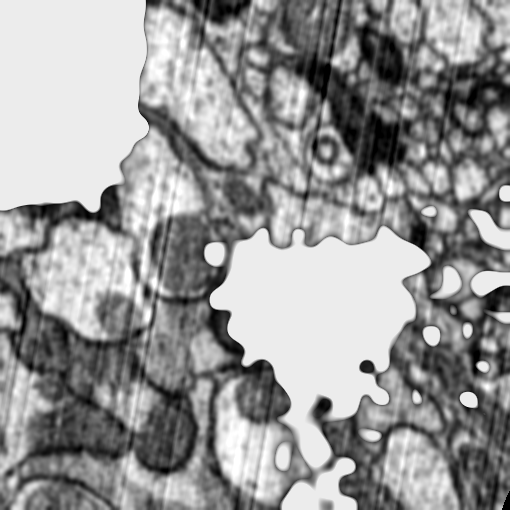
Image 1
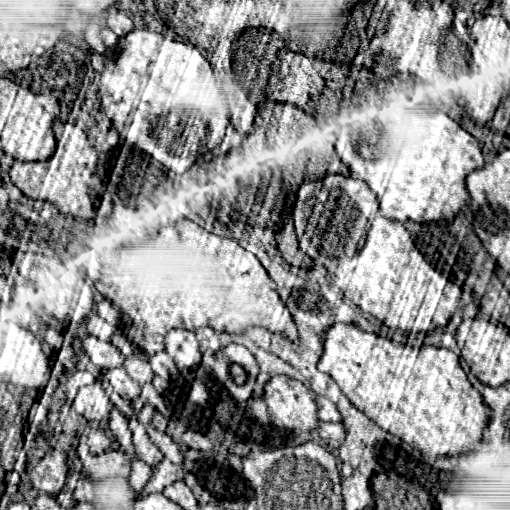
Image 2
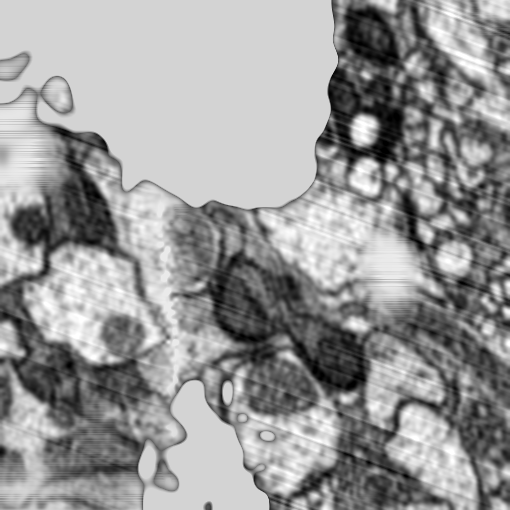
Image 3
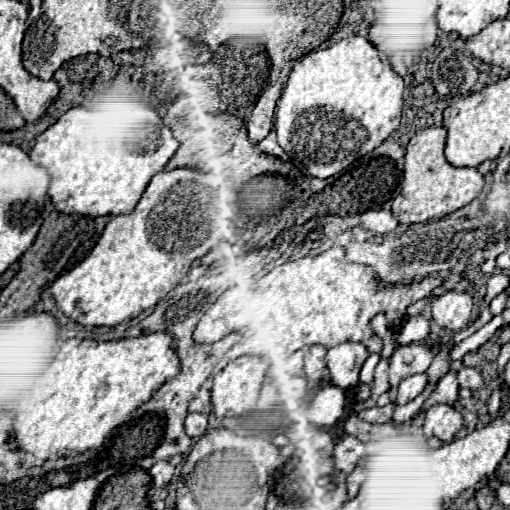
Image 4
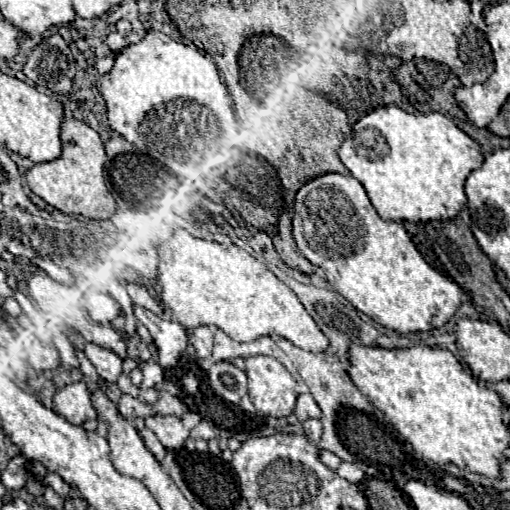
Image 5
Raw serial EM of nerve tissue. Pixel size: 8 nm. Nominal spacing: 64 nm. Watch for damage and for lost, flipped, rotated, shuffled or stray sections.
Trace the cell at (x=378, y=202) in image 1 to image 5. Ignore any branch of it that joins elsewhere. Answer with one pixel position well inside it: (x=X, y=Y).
(x=171, y=339)

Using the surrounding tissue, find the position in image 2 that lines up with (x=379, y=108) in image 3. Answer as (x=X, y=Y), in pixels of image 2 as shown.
(x=189, y=416)

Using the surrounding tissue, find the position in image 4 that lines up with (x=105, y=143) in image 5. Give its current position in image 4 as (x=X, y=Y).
(x=402, y=148)

